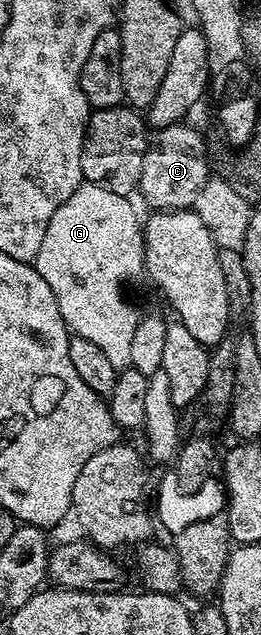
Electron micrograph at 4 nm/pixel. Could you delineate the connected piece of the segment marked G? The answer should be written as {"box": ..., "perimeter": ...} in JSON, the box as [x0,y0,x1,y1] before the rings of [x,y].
{"box":[32,182,146,369],"perimeter":[[[83,182],[81,186],[52,214],[48,222],[48,230],[44,234],[44,242],[40,242],[40,250],[32,261],[34,269],[52,286],[52,294],[56,294],[56,302],[60,306],[60,314],[71,333],[80,338],[88,338],[95,346],[100,346],[108,357],[108,362],[116,369],[129,365],[132,354],[132,334],[136,334],[140,313],[122,297],[122,283],[133,276],[142,276],[146,259],[146,238],[144,220],[134,209],[130,196],[112,194],[112,190],[104,190],[104,186],[96,186]]]}

